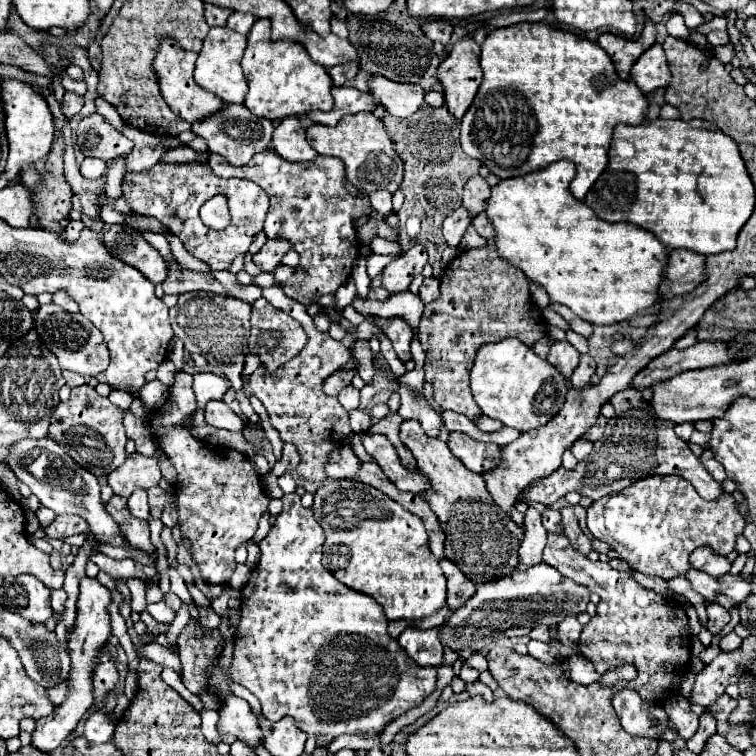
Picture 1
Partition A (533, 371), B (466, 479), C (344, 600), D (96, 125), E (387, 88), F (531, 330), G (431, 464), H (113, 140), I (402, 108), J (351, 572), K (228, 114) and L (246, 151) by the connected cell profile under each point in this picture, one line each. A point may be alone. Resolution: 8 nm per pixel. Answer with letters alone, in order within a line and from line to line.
A
B G
C
D H
E I
F
J
K L

